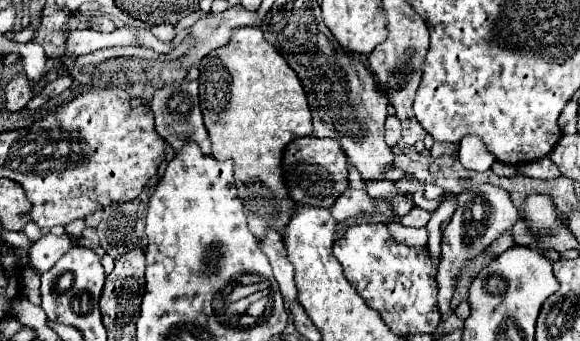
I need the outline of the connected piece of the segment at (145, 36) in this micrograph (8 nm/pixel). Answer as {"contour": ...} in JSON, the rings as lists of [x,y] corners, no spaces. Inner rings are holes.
{"contour":[[[137,28],[136,32],[141,46],[151,48],[159,54],[168,54],[174,49],[172,42],[167,44],[158,40],[150,30]]]}

